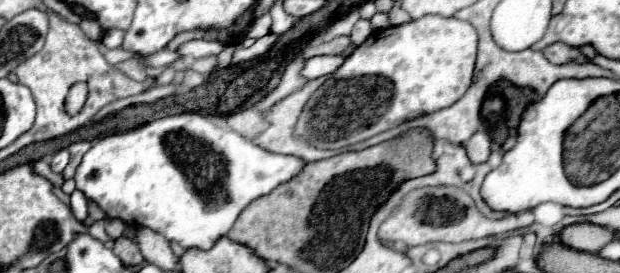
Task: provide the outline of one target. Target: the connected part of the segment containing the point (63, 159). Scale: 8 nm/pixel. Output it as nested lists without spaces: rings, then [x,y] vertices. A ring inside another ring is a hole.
[[[59,150],[57,154],[51,156],[51,170],[53,170],[53,172],[61,174],[67,164],[69,164],[69,152],[67,152],[67,150]]]

